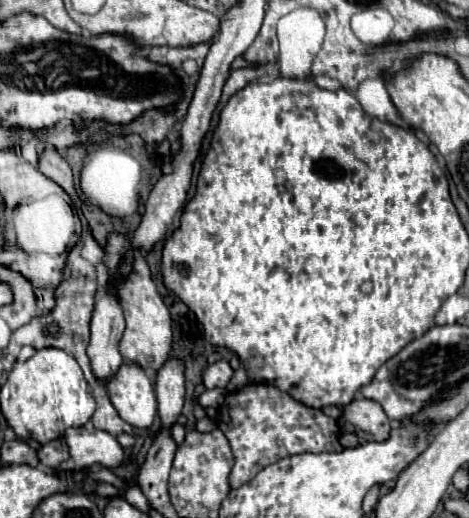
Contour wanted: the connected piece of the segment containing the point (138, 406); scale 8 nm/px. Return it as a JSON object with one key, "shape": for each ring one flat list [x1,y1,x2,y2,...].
{"shape":[[122,365,114,379,106,383,106,389,112,405,126,423,140,429,148,429,154,423,158,403,154,385,142,367]]}

